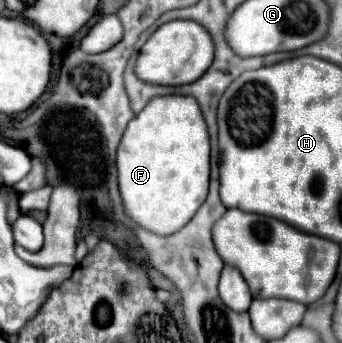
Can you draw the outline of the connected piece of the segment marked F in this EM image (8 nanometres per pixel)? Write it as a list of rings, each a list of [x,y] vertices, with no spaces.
[[[158,96],[134,116],[118,146],[118,184],[130,218],[168,236],[186,226],[204,204],[210,184],[210,134],[192,96]]]

